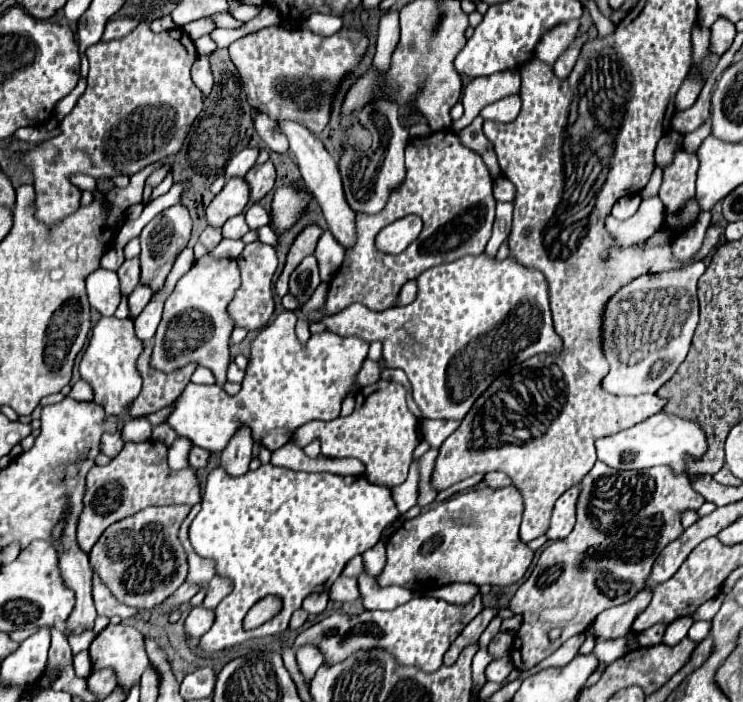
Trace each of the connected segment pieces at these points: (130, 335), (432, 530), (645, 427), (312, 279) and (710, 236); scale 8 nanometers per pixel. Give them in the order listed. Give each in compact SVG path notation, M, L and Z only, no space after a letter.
M116 316L100 318L100 322L92 328L92 338L90 338L88 348L80 362L82 380L90 382L94 388L94 402L104 408L106 416L118 418L118 430L114 434L104 434L102 444L100 444L100 452L106 454L108 458L118 456L120 450L124 448L122 428L126 422L126 412L142 388L140 374L136 372L136 360L138 360L142 348L144 348L144 344L140 340L136 340L134 322L130 318L126 318L126 320L118 320Z
M480 484L436 508L422 510L388 540L388 562L378 578L380 586L396 584L414 592L428 592L454 582L502 588L518 582L534 558L534 552L518 536L522 512L522 494L512 484L504 488Z
M658 412L648 420L616 432L612 436L596 440L598 460L616 468L616 470L638 470L638 468L652 468L652 466L668 466L674 474L686 474L686 456L700 460L708 448L706 434L700 424L692 420L684 420L676 414Z
M310 254L300 262L300 266L290 276L290 294L298 298L300 302L308 302L312 292L318 288L320 276L318 276L318 262L316 256Z
M710 224L708 226L708 230L706 230L706 236L704 236L704 244L702 244L702 248L700 248L700 252L698 252L698 260L700 258L706 258L716 246L718 246L718 242L720 242L720 226L718 224Z

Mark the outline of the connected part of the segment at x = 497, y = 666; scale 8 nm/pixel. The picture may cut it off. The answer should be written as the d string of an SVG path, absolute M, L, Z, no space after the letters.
M502 656L502 658L498 658L498 660L494 660L494 662L490 662L488 664L488 668L486 668L486 680L490 680L490 682L502 682L510 672L512 672L512 660L510 660L510 656Z

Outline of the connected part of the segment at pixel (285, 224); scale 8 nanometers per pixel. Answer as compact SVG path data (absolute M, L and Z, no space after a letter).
M286 184L274 192L272 200L272 210L270 210L270 220L272 220L272 230L278 234L284 234L290 230L308 210L310 204L310 192L308 188L300 190L296 184Z

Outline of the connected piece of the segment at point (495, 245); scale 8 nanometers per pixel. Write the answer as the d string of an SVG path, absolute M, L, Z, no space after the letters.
M498 201L496 204L496 215L494 220L494 230L492 236L486 244L486 254L494 256L500 248L500 244L508 238L508 233L511 232L513 220L513 204L508 202Z

